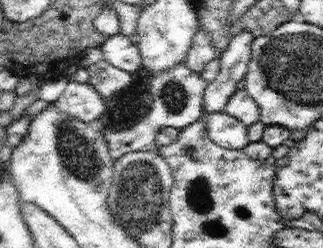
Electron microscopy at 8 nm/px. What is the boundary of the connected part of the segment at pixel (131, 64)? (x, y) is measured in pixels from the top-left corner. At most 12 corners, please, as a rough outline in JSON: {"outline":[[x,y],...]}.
{"outline":[[110,36],[100,46],[104,62],[134,74],[142,58],[134,38]]}

